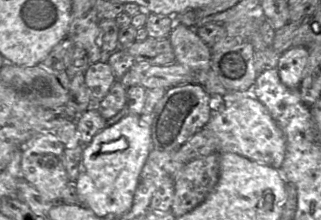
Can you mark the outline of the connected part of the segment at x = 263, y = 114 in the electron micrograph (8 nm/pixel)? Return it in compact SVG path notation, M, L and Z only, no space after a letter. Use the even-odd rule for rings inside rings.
M230 92L224 96L226 108L221 112L212 112L204 128L211 130L218 139L218 153L231 152L252 161L280 169L285 157L285 137L267 108L251 92Z

